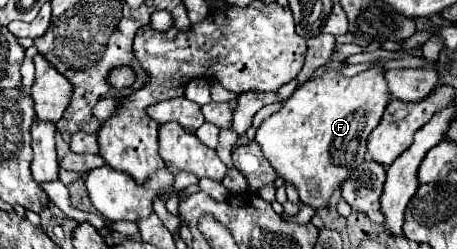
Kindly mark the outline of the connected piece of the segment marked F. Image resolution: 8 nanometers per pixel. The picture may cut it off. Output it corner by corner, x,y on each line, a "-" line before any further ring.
341,45
333,51
331,67
325,75
295,89
285,105
261,123
255,141
285,183
293,183
301,201
315,211
325,209
333,191
363,163
365,143
373,127
381,121
385,105
391,101
383,69
373,67
357,77
341,77
339,67
345,57
361,53
359,45

